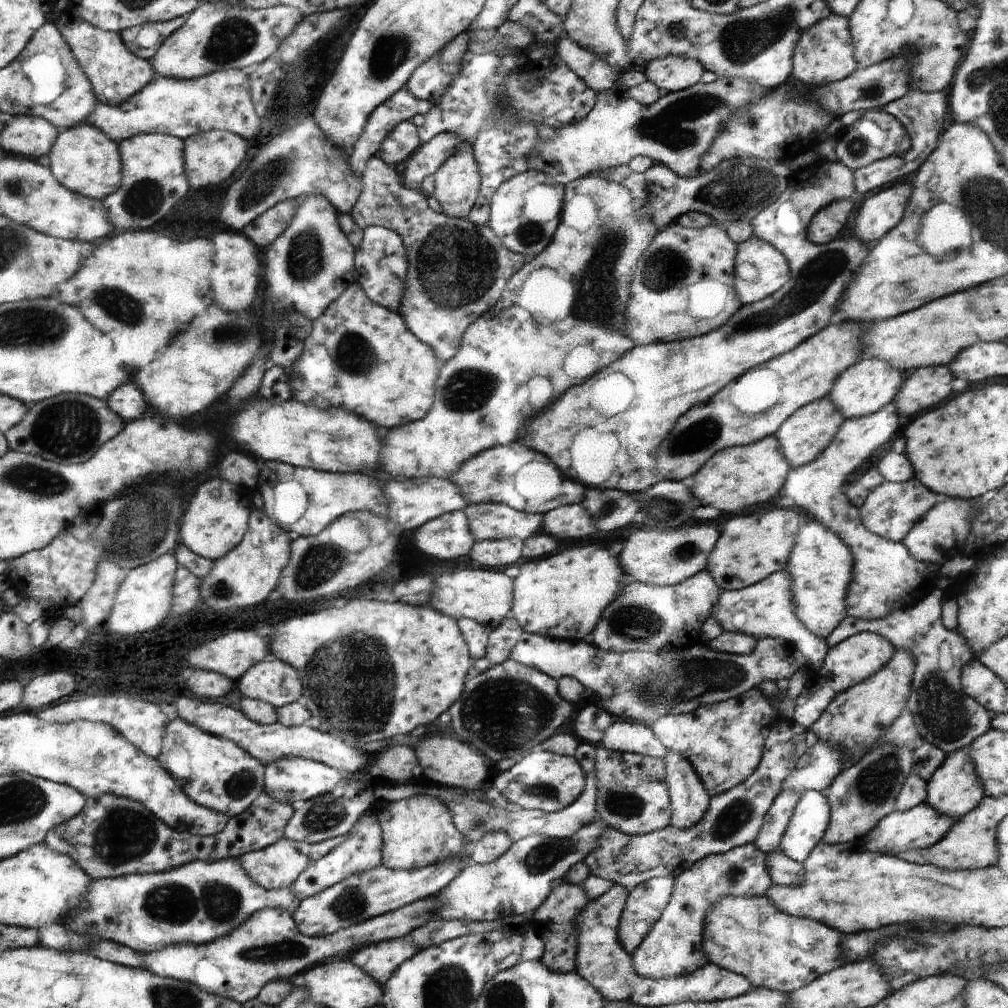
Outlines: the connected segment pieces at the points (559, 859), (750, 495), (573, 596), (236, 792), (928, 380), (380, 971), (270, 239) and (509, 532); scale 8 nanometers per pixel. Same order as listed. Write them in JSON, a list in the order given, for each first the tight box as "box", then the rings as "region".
[{"box":[436,821,604,921],"region":[[[594,821],[584,828],[580,828],[576,834],[574,834],[570,839],[550,839],[541,835],[529,835],[524,839],[514,841],[513,845],[509,848],[509,851],[505,853],[502,857],[494,860],[492,863],[486,865],[480,865],[479,863],[473,863],[463,868],[460,875],[442,891],[439,896],[441,900],[441,908],[438,910],[438,916],[436,918],[442,919],[459,919],[459,920],[468,920],[468,921],[496,921],[497,919],[510,918],[512,915],[522,915],[525,916],[525,913],[532,912],[532,910],[538,909],[541,905],[548,899],[550,892],[553,891],[552,885],[554,880],[564,881],[566,874],[569,870],[578,862],[583,862],[586,859],[587,855],[591,855],[595,848],[597,847],[598,840],[601,837],[601,830],[603,829],[604,824],[600,826],[599,821]]]},{"box":[691,436,790,514],"region":[[[770,436],[749,446],[719,451],[694,476],[695,484],[691,490],[701,505],[714,507],[726,514],[738,514],[748,506],[758,506],[774,498],[780,486],[784,486],[790,468],[780,441]]]},{"box":[512,546,624,641],"region":[[[598,546],[564,548],[552,556],[530,560],[521,567],[516,581],[512,616],[522,632],[543,635],[558,641],[589,639],[608,604],[624,594],[620,560]]]},{"box":[159,716,265,819],"region":[[[180,716],[169,725],[159,760],[177,778],[191,800],[230,819],[241,816],[263,794],[265,766],[262,762],[236,742],[205,732]]]},{"box":[894,366,952,421],"region":[[[947,366],[918,368],[909,372],[894,404],[898,414],[906,421],[914,414],[930,411],[936,404],[952,394],[952,372]]]},{"box":[350,937,418,986],"region":[[[406,937],[366,945],[350,954],[354,965],[368,973],[380,986],[384,986],[398,968],[413,959],[418,952]]]},{"box":[243,199,298,250],"region":[[[293,199],[276,203],[264,215],[258,216],[248,227],[245,227],[243,233],[254,244],[258,244],[258,248],[266,250],[284,234],[297,210],[298,204]]]},{"box":[463,504,544,542],"region":[[[468,504],[463,511],[476,542],[518,538],[524,541],[541,532],[544,516],[526,513],[504,504]]]}]

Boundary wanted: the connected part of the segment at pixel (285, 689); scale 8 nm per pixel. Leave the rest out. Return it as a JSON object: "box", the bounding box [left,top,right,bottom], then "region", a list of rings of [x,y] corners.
{"box":[242,657,300,708],"region":[[[267,657],[262,663],[251,667],[242,676],[242,695],[250,699],[265,701],[275,708],[284,707],[300,698],[300,676],[292,665]]]}

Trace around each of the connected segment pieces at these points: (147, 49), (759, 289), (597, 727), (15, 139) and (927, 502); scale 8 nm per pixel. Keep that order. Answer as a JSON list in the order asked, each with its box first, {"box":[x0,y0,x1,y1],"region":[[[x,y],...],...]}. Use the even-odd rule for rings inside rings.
[{"box":[121,16,188,60],"region":[[[181,16],[170,22],[153,22],[144,26],[135,26],[128,31],[121,32],[121,35],[138,56],[152,60],[162,50],[166,40],[170,40],[170,36],[174,36],[186,26],[188,17]]]},{"box":[736,236,790,306],"region":[[[752,236],[738,248],[737,266],[746,264],[756,267],[758,276],[754,280],[737,277],[736,294],[742,306],[773,296],[790,280],[788,258],[756,236]]]},{"box":[574,706,612,746],"region":[[[585,706],[574,720],[574,730],[579,741],[597,746],[604,740],[605,732],[612,725],[608,712],[598,710],[598,706]]]},{"box":[2,115,61,156],"region":[[[17,115],[2,133],[2,144],[14,154],[34,156],[47,155],[54,150],[54,144],[61,138],[56,124],[34,115]]]},{"box":[861,478,945,543],"region":[[[915,478],[904,483],[886,481],[865,501],[861,508],[862,521],[877,536],[902,543],[912,528],[940,502],[945,502],[945,498],[944,494],[934,493]]]}]

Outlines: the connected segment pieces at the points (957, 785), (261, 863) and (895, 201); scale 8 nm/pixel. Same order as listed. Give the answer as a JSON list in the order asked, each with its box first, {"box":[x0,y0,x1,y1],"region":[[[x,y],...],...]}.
[{"box":[926,748,985,819],"region":[[[962,748],[952,754],[948,754],[945,763],[934,772],[933,779],[928,783],[928,799],[926,803],[954,819],[962,819],[969,815],[985,801],[985,788],[981,778],[977,776],[977,766],[969,754],[969,748]]]},{"box":[241,836,346,889],"region":[[[346,836],[327,839],[317,844],[307,844],[306,842],[297,842],[287,840],[285,837],[279,839],[271,847],[260,851],[253,851],[241,857],[241,864],[246,873],[253,881],[256,881],[264,889],[280,889],[291,887],[311,863],[316,863],[325,855],[328,855],[336,846],[340,846],[346,840]]]},{"box":[855,179,912,245],"region":[[[908,179],[868,196],[856,214],[855,237],[867,245],[883,239],[904,218],[912,190]]]}]

